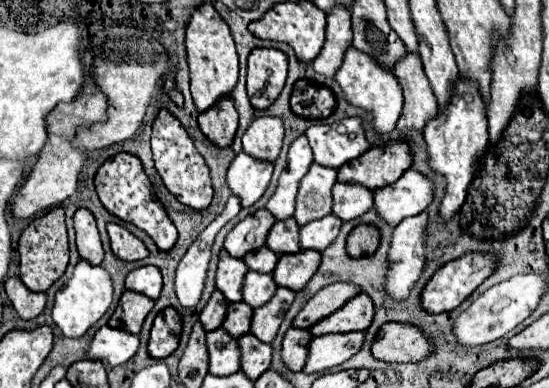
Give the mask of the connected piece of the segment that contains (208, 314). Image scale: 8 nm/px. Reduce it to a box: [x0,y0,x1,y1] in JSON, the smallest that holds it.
[200,289,228,331]

